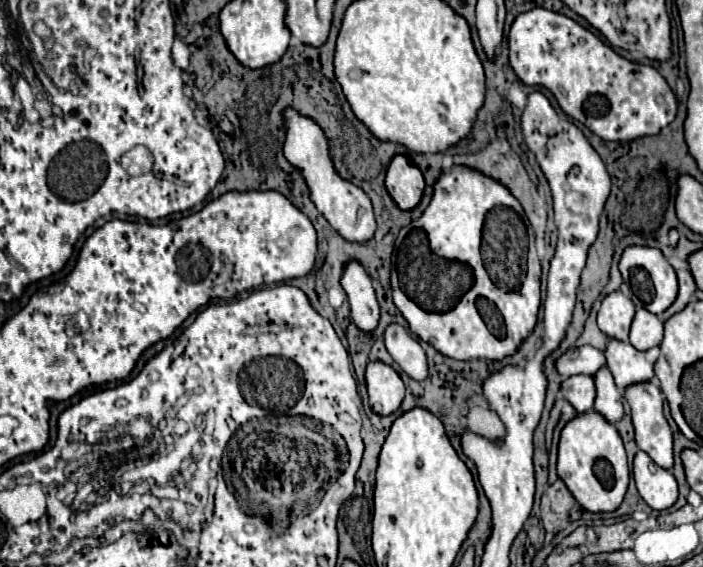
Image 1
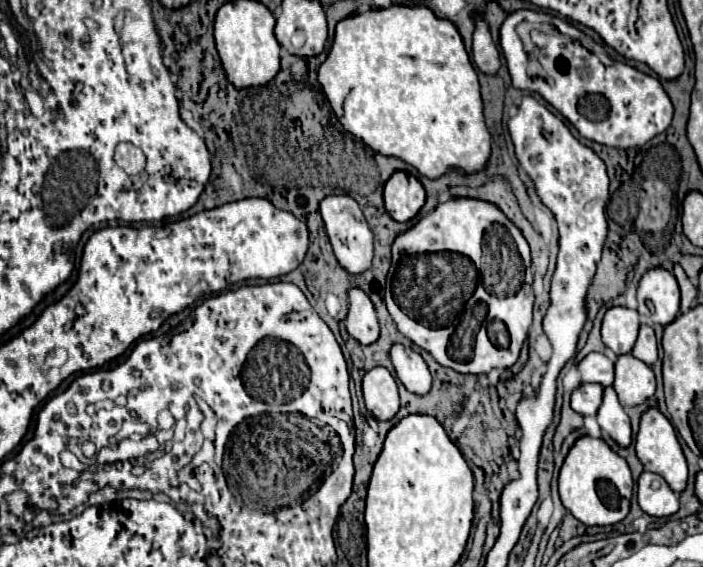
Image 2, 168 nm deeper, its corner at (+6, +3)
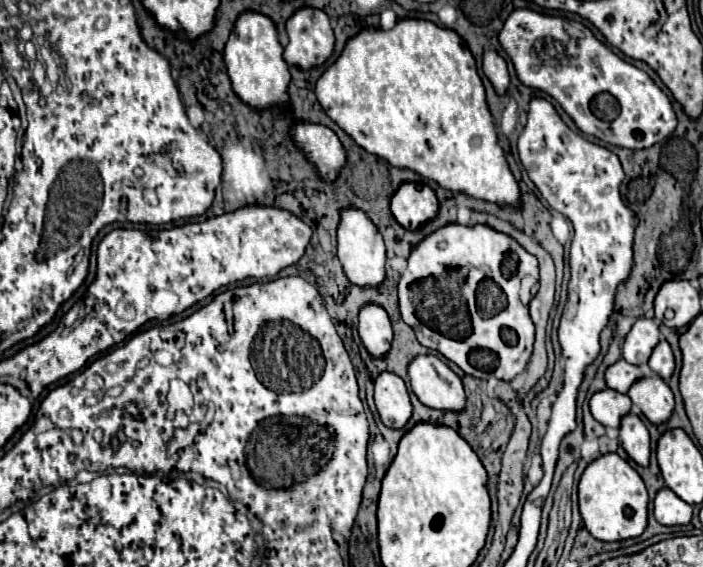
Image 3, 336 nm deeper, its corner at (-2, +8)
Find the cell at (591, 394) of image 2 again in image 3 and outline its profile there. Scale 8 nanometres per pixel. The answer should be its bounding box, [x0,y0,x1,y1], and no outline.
[591,388,633,428]

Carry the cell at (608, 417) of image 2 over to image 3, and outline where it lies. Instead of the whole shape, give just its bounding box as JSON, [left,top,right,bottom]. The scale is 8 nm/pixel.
[621,414,651,468]

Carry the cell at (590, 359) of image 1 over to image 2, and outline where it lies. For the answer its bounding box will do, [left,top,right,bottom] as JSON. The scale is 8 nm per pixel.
[577,353,613,385]

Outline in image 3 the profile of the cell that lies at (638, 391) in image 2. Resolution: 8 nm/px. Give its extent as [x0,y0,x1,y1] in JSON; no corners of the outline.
[627,378,675,424]

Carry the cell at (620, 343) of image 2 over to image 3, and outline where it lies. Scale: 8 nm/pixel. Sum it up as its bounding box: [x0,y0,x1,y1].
[623,318,661,366]

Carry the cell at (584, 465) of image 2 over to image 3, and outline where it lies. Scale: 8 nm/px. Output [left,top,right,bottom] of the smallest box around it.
[579,454,649,542]

